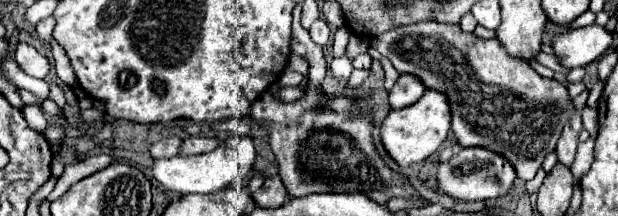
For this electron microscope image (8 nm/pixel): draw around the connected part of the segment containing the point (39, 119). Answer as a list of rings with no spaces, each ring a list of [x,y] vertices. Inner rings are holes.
[[[24,106],[22,108],[22,114],[24,114],[24,118],[26,118],[26,122],[28,122],[30,128],[34,128],[38,132],[44,132],[46,130],[48,124],[46,124],[44,112],[38,106]]]

